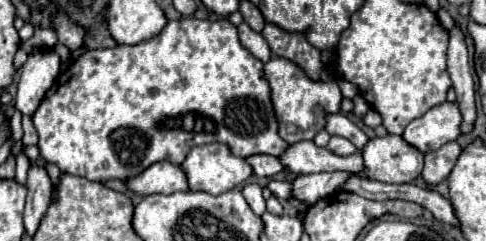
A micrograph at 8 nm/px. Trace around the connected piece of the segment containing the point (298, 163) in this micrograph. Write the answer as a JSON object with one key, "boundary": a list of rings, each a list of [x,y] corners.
{"boundary":[[[299,140],[289,144],[285,152],[279,156],[279,160],[287,172],[297,176],[311,172],[335,172],[335,170],[359,172],[363,168],[361,154],[355,152],[351,156],[337,156],[327,148],[315,146],[313,140]]]}

